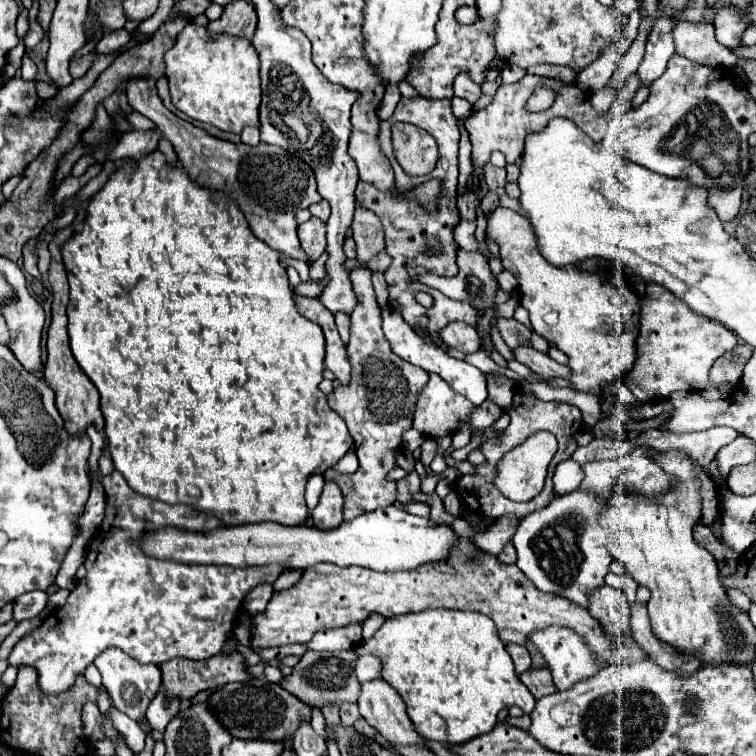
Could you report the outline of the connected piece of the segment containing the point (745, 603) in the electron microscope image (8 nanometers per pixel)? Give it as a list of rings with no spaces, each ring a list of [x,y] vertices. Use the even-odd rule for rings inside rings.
[[[728,589],[728,595],[730,595],[730,601],[740,609],[750,609],[750,599],[740,589]]]

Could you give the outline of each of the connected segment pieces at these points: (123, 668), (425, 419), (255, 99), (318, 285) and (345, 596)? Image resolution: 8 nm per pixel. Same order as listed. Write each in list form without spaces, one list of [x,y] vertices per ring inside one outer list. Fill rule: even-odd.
[[[110,647],[106,651],[102,651],[96,659],[94,659],[94,665],[98,667],[100,675],[102,675],[102,685],[106,687],[112,703],[124,711],[130,719],[142,719],[144,713],[146,713],[146,707],[148,703],[156,697],[158,689],[160,689],[160,669],[158,665],[144,665],[144,663],[138,663],[136,659],[130,659],[122,649],[118,647]]]
[[[429,374],[428,385],[422,389],[416,411],[414,411],[414,429],[420,431],[426,437],[438,439],[438,437],[454,437],[462,427],[470,423],[470,417],[474,413],[476,405],[464,399],[464,395],[458,395],[444,379],[437,374]]]
[[[186,25],[174,47],[166,51],[164,61],[176,109],[196,121],[210,123],[230,133],[240,133],[246,125],[260,125],[260,61],[250,39],[234,39],[232,35],[210,39],[206,27]]]
[[[326,275],[326,277],[320,279],[320,281],[312,281],[312,279],[310,279],[310,281],[306,281],[306,283],[300,283],[298,287],[294,287],[294,291],[300,293],[300,295],[304,295],[304,297],[318,297],[320,291],[324,291],[326,283],[330,283],[330,275]]]
[[[464,537],[460,539],[460,545],[452,551],[452,555],[448,559],[424,563],[412,571],[398,571],[398,573],[384,571],[384,573],[380,573],[380,571],[370,571],[366,567],[334,567],[334,565],[314,565],[314,567],[306,569],[296,585],[292,585],[290,589],[276,591],[272,595],[272,599],[268,601],[266,609],[262,613],[252,615],[250,647],[252,649],[266,649],[266,647],[278,647],[278,645],[290,645],[290,643],[308,643],[320,627],[342,627],[342,625],[348,625],[352,621],[364,621],[372,611],[378,611],[384,617],[394,617],[394,615],[418,613],[418,611],[426,611],[426,609],[466,609],[466,611],[476,611],[476,613],[488,615],[496,623],[498,635],[504,643],[520,643],[520,645],[528,647],[528,651],[532,653],[532,659],[534,659],[532,667],[546,667],[546,663],[544,663],[542,655],[530,645],[528,635],[532,631],[544,629],[548,625],[572,627],[574,631],[578,631],[586,639],[588,647],[606,663],[628,665],[628,663],[642,661],[646,657],[646,653],[638,645],[630,647],[628,643],[624,643],[620,647],[614,647],[610,643],[608,635],[604,633],[602,625],[586,609],[558,597],[558,595],[538,591],[536,587],[530,585],[530,581],[522,575],[522,571],[518,571],[516,565],[500,563],[496,557],[478,551],[470,543],[470,539],[464,539]]]

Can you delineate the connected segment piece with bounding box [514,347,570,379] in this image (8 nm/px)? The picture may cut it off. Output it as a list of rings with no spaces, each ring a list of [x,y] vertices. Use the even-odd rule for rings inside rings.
[[[520,347],[514,351],[516,361],[524,363],[526,367],[530,367],[536,375],[548,379],[548,377],[562,377],[562,379],[570,379],[570,369],[566,365],[556,363],[554,359],[550,359],[548,355],[536,351],[534,347]]]

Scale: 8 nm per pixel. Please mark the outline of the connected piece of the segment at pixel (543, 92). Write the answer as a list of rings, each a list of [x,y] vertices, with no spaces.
[[[538,87],[534,91],[534,95],[528,99],[528,111],[542,111],[548,109],[554,103],[554,91],[550,91],[548,87]]]

